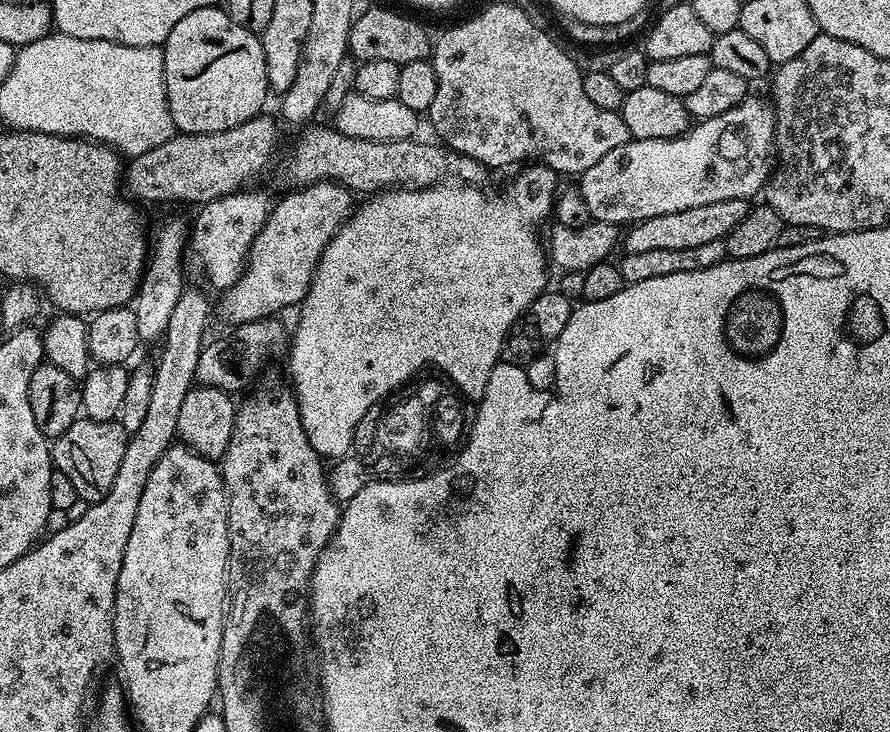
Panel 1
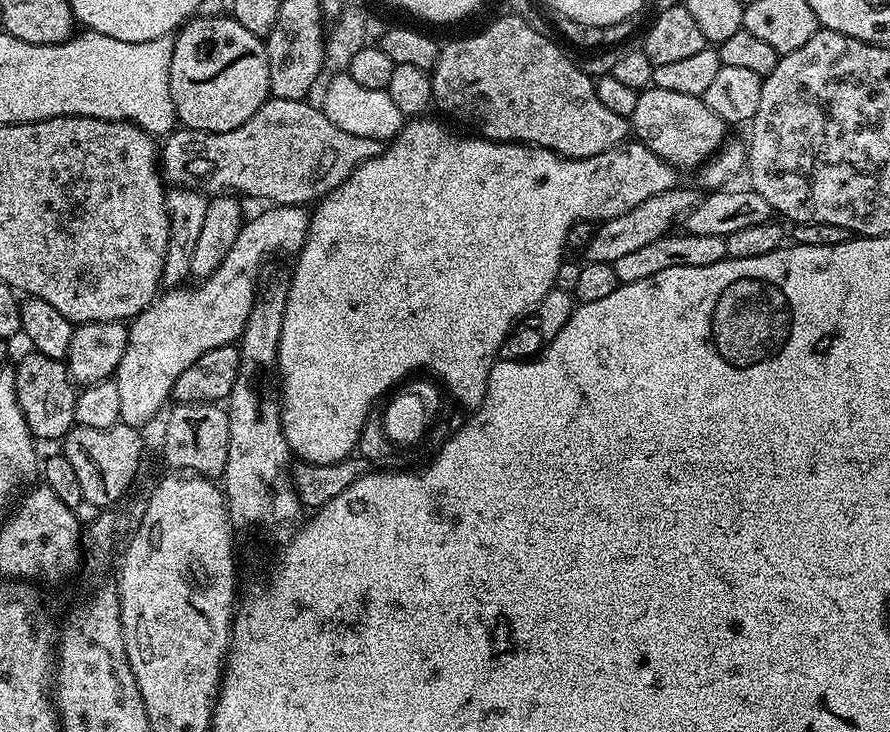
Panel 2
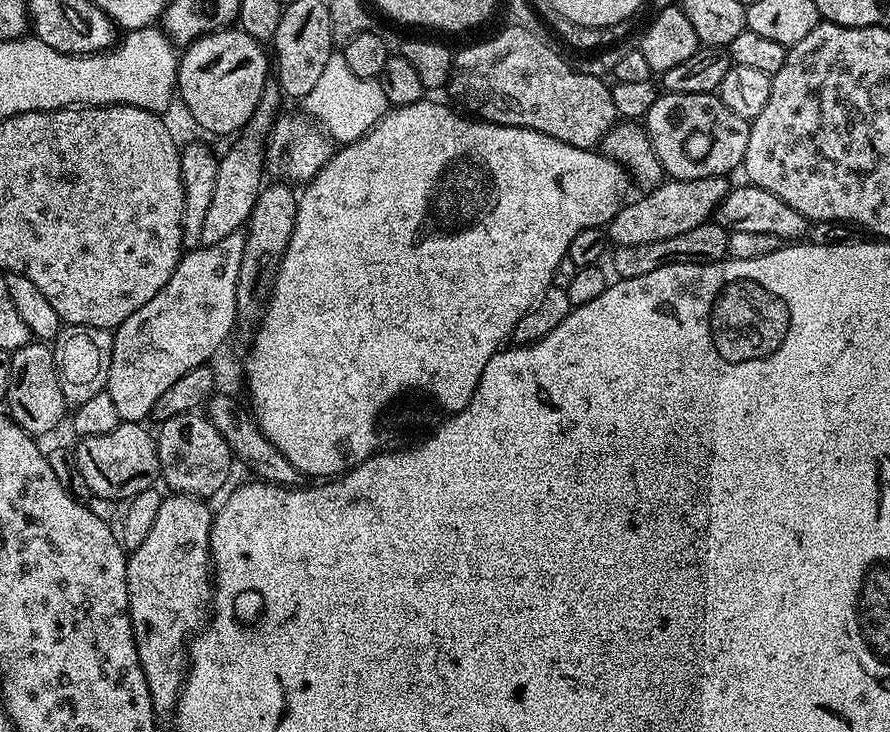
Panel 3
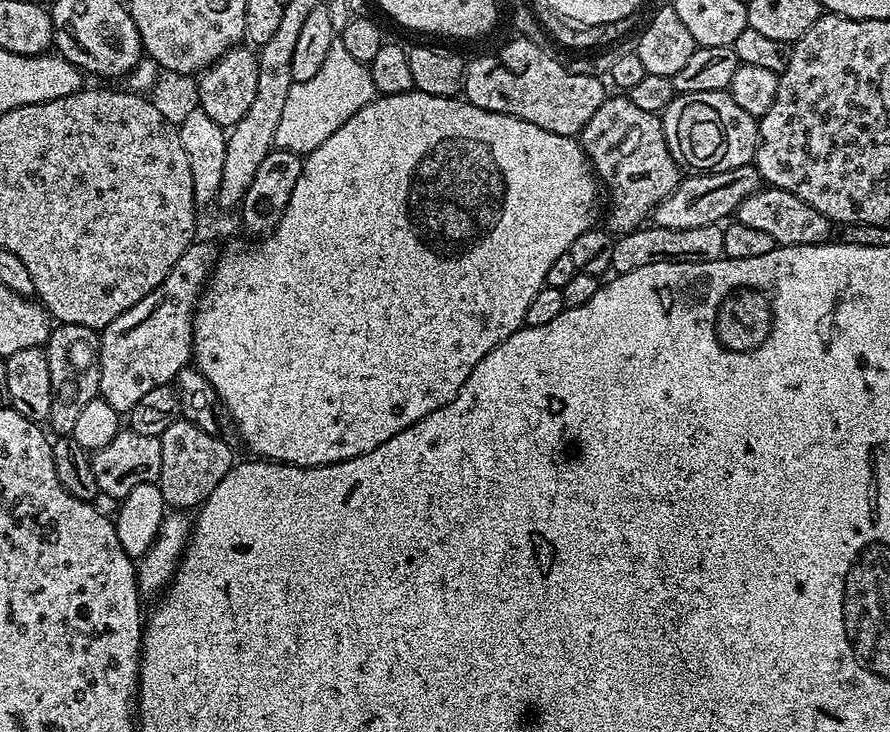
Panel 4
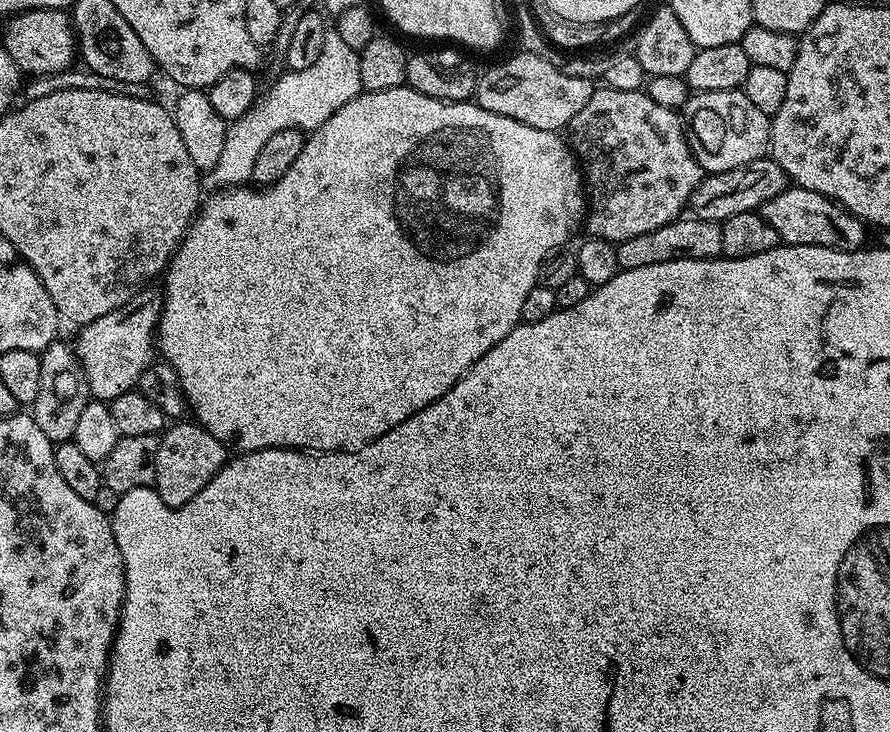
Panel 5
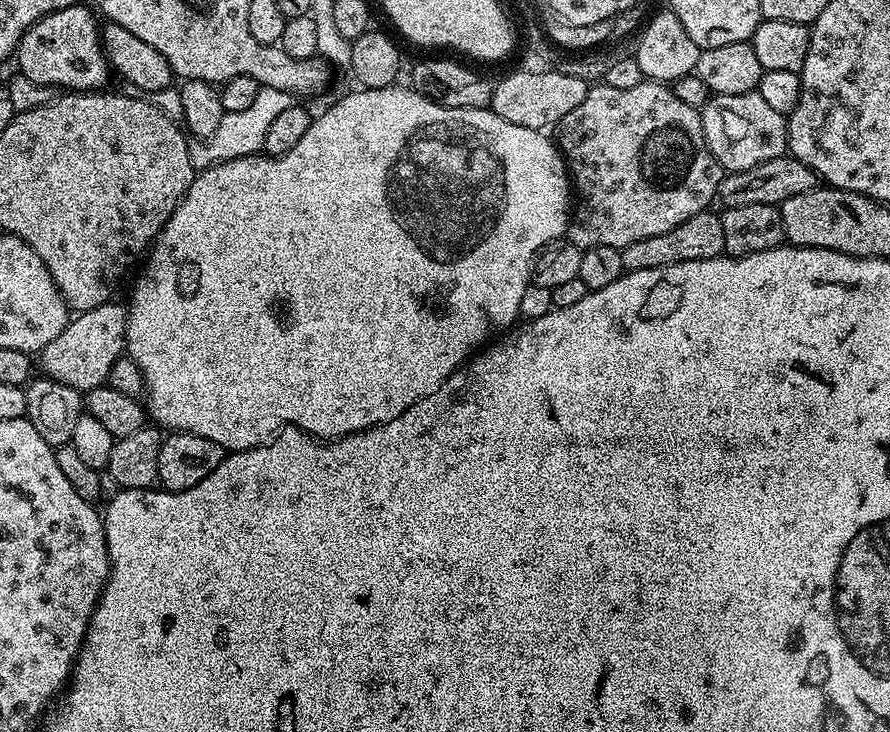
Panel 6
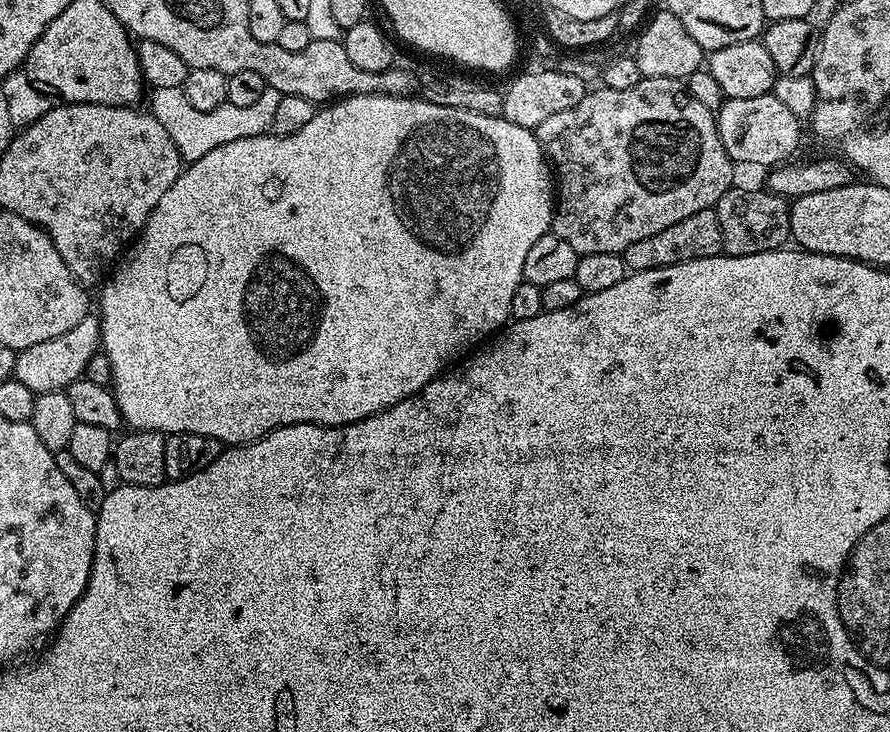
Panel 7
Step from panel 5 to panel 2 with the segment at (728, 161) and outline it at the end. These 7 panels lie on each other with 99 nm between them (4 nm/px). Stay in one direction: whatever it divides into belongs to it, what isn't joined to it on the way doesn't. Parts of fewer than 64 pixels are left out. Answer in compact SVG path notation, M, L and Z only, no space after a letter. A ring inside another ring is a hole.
M649 86L640 92L638 106L630 118L630 128L635 139L648 147L659 160L665 160L677 170L699 169L710 157L715 156L726 143L726 125L703 98L678 94L675 90L662 90Z

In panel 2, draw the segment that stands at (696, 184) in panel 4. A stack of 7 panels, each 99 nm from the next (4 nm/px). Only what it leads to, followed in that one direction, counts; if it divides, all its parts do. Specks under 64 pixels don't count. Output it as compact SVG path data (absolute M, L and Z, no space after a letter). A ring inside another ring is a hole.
M677 186L662 194L654 194L646 202L642 202L642 206L636 206L634 210L626 210L626 214L618 214L618 218L603 221L588 239L587 259L612 265L625 254L630 254L632 251L648 245L649 242L669 235L675 229L672 227L675 226L676 220L683 221L689 210L696 205L698 192L695 187L693 188Z

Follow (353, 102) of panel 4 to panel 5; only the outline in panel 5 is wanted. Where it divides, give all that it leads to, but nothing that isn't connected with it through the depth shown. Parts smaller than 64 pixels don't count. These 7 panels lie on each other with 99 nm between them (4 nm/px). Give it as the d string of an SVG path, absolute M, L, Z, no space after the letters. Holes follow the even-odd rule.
M330 30L326 34L326 42L322 46L320 57L307 70L298 70L287 74L288 76L278 77L272 89L265 96L263 93L259 97L258 103L246 115L229 123L226 146L222 146L222 155L218 158L218 166L214 166L212 171L207 173L207 187L209 184L212 190L227 190L247 185L252 180L254 162L258 162L258 154L262 150L262 146L266 146L268 139L274 134L278 134L278 130L298 128L305 134L311 134L321 128L335 112L342 110L342 106L346 106L346 102L350 102L354 97L360 95L362 74L358 70L359 61L360 54L350 46L346 46L346 42L342 42L342 38L338 38L338 34L334 30Z

